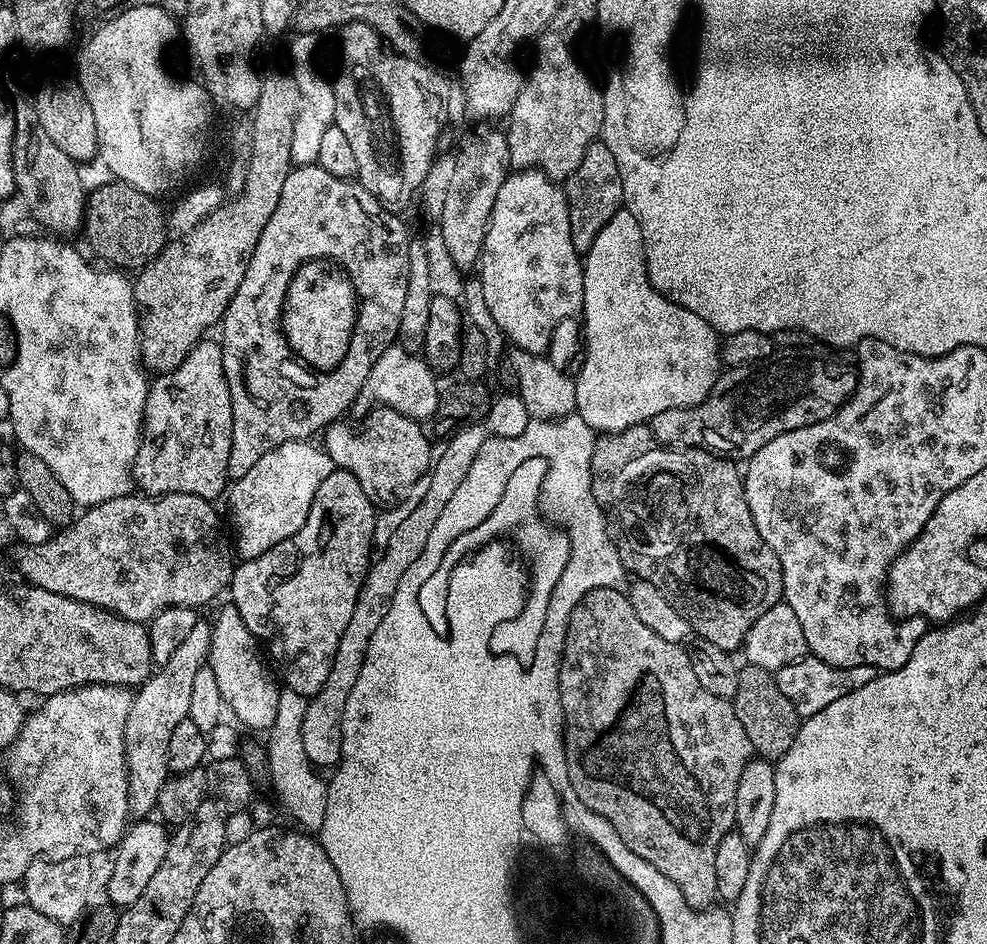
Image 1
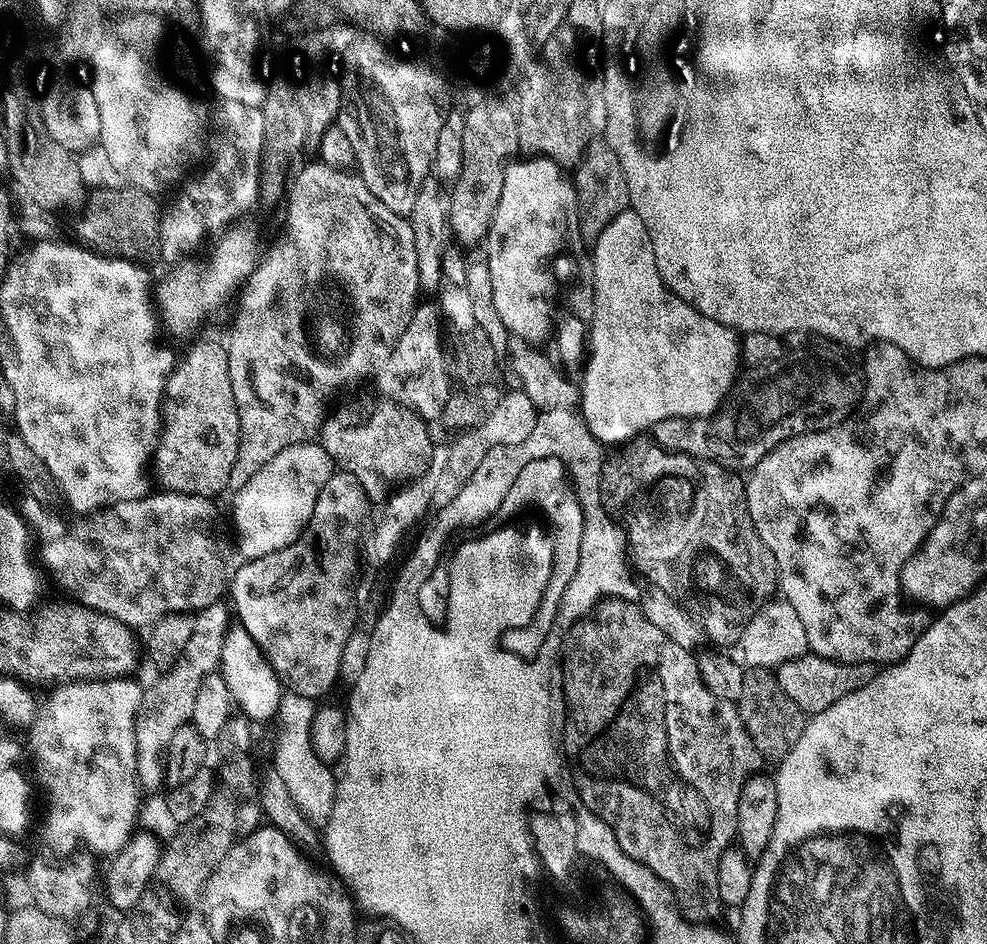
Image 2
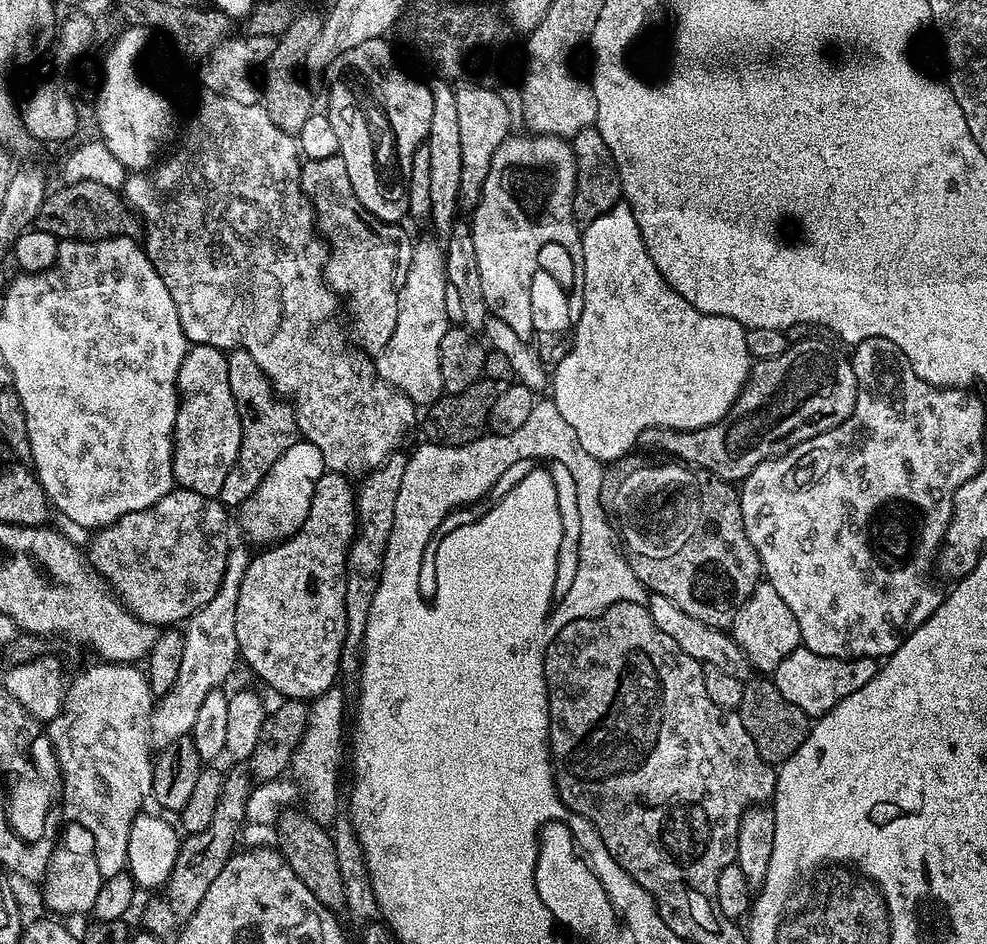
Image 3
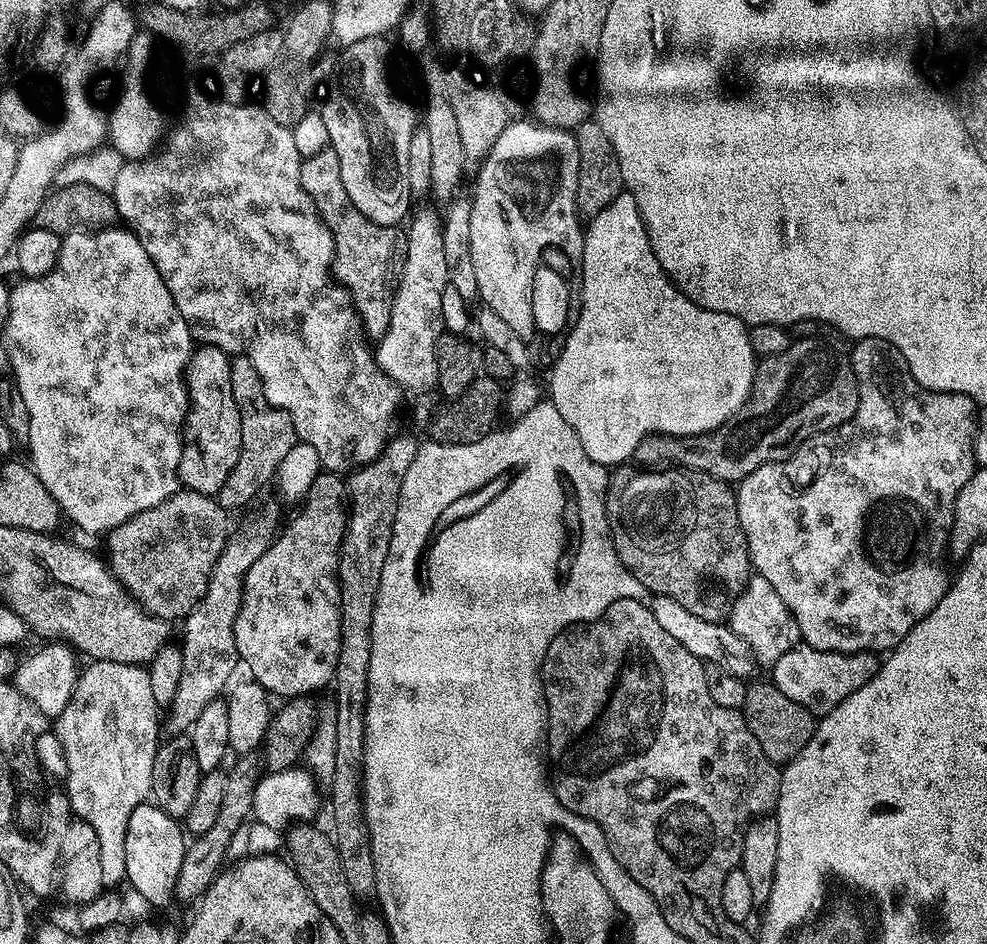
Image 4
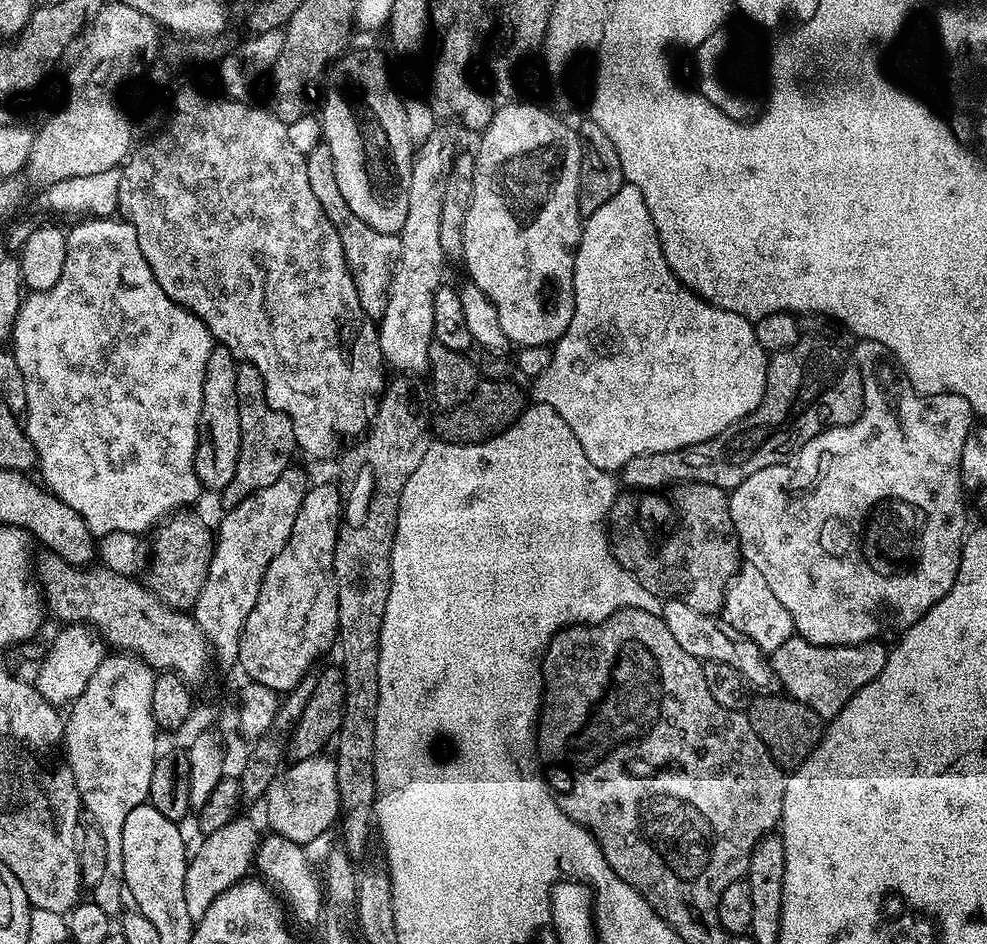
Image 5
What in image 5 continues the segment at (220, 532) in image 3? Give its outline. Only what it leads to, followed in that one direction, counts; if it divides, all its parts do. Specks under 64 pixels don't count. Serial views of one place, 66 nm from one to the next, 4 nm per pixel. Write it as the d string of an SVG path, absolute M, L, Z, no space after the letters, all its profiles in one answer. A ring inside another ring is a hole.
M177 510L155 525L155 532L156 549L153 547L150 552L146 586L167 608L195 609L196 599L202 594L202 586L206 586L206 574L210 570L213 529L208 529L207 522L195 516L192 510Z

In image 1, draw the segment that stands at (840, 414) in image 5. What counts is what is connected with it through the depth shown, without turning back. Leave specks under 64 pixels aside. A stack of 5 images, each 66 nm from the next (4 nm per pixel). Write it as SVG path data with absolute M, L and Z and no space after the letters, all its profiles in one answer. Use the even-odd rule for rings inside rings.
M820 346L784 350L757 364L729 367L703 404L693 409L664 410L651 420L657 445L703 448L725 458L750 458L762 446L774 442L778 434L830 418L852 396L858 372L853 365L851 368L846 361L839 360L835 351L816 347Z

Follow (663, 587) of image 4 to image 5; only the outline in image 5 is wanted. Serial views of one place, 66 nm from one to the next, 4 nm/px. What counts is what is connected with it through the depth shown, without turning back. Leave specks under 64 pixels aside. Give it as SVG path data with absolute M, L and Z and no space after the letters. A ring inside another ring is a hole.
M674 484L655 490L642 501L629 501L618 514L617 544L620 557L635 569L637 582L664 600L686 602L702 614L716 614L724 607L726 590L742 567L740 539L730 518L729 493L709 484Z

